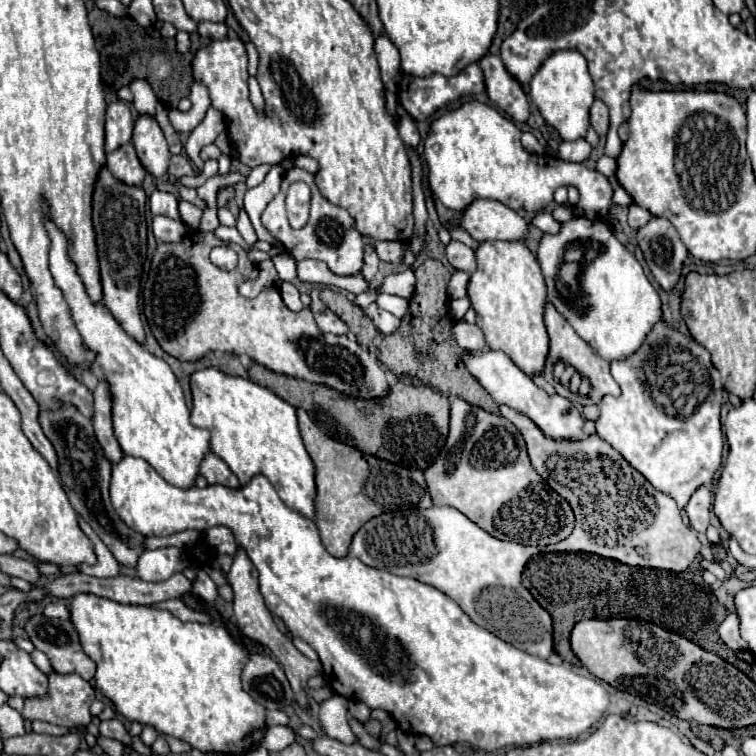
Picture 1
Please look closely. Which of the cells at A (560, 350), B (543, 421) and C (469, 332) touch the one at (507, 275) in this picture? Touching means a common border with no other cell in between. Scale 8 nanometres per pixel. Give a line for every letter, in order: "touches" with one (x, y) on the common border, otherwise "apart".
A: touches (547, 337)
B: touches (511, 359)
C: touches (484, 334)

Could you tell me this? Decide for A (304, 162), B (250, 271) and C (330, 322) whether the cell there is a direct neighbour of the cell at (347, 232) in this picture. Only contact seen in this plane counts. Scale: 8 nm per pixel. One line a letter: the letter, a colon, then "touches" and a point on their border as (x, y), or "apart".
A: touches (303, 169)
B: apart
C: apart

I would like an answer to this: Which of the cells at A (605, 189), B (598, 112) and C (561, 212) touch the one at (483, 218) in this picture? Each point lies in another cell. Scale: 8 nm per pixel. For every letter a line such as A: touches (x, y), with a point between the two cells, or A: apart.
A: touches (492, 199)
B: apart
C: apart

